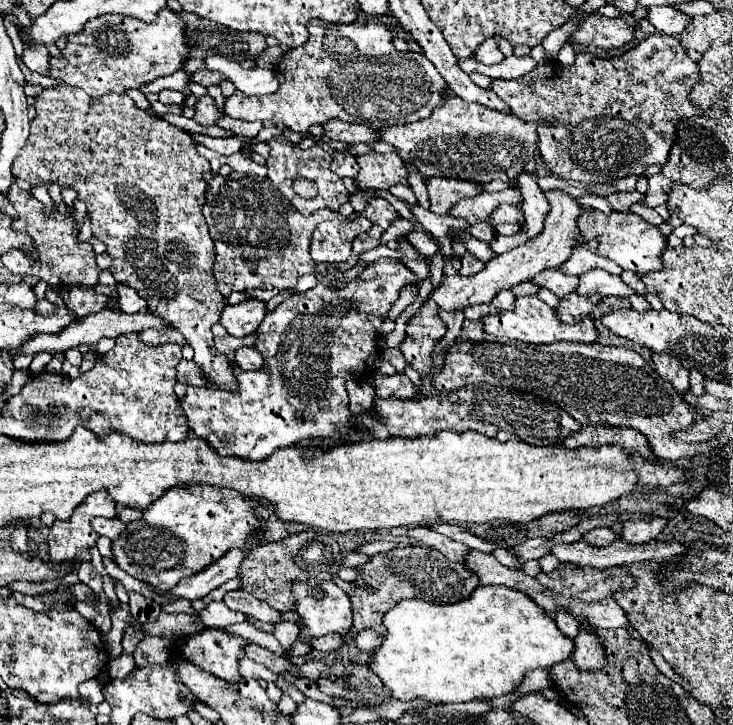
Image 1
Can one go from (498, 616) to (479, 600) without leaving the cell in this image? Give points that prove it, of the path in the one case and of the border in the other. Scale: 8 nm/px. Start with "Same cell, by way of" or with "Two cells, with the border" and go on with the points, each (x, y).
Same cell, by way of (490, 610)

